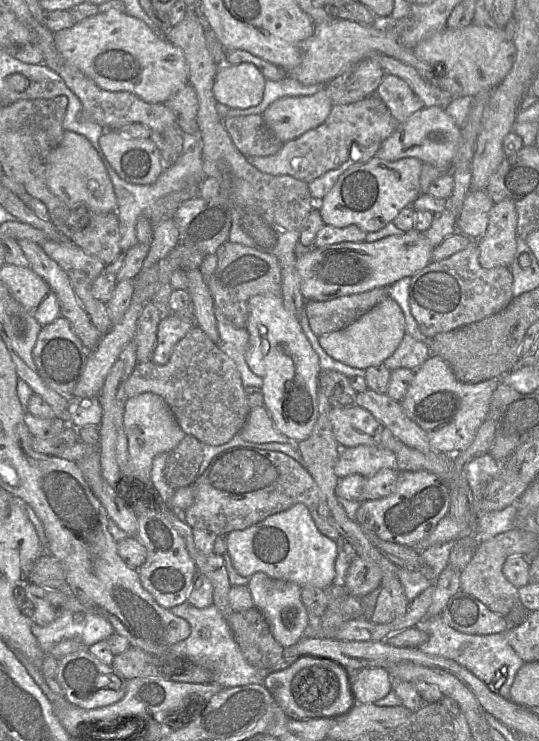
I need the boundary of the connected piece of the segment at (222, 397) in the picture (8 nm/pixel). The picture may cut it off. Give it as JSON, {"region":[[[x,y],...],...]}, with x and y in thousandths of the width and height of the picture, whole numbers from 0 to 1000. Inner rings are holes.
{"region":[[[365,439],[356,441],[351,448],[327,463],[317,475],[314,487],[308,491],[293,493],[282,487],[271,490],[256,489],[252,491],[243,506],[232,517],[232,530],[236,536],[241,537],[267,529],[282,529],[299,534],[317,552],[325,565],[328,567],[332,575],[341,582],[341,584],[345,587],[354,587],[365,591],[375,599],[410,601],[425,596],[434,588],[443,587],[443,583],[447,582],[466,552],[458,544],[456,530],[438,491],[421,478],[406,471],[401,463],[390,459],[388,455]]]}

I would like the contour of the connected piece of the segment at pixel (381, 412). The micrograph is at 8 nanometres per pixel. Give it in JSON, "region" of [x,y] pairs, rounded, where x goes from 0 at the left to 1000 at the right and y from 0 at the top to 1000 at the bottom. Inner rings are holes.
{"region":[[[683,524],[662,530],[662,547],[683,553],[750,599],[779,610],[801,610],[790,583],[751,559],[742,541]]]}

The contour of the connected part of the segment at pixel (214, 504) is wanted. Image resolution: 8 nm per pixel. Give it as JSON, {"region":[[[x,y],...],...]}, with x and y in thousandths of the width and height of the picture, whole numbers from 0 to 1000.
{"region":[[[460,603],[421,606],[395,618],[380,636],[365,644],[358,659],[362,663],[360,677],[336,692],[341,703],[356,714],[388,715],[403,722],[421,722],[558,679],[573,687],[586,711],[599,722],[622,730],[633,726],[627,717],[592,694],[592,659],[577,640],[560,625],[523,610]]]}

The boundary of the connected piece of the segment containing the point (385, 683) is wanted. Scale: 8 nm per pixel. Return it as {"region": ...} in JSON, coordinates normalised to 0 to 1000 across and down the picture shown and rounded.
{"region":[[[677,900],[662,906],[653,934],[662,949],[696,949],[727,931],[718,901]]]}

